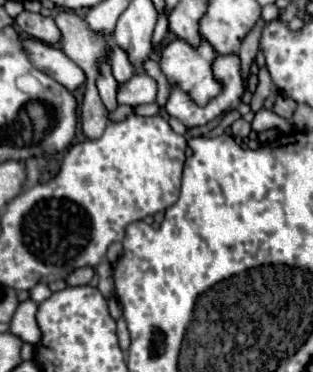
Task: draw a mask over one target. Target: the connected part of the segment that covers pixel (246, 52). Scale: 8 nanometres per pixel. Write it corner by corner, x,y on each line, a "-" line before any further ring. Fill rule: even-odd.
259,20
259,24
245,36
243,44
241,44
241,50
239,50
239,58
241,58
241,76
243,76
243,82
247,82
247,76
249,76
249,68
255,60
255,54
259,50
259,38
261,38
261,28
263,28
263,20

